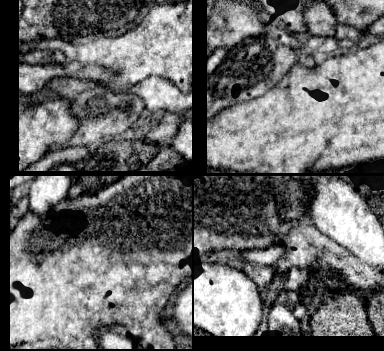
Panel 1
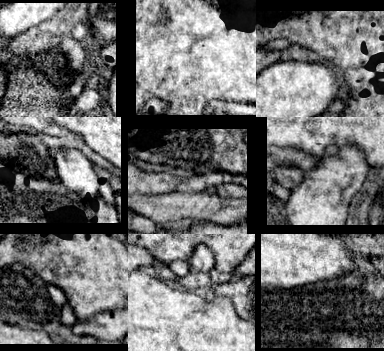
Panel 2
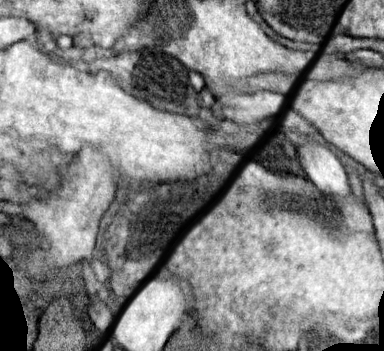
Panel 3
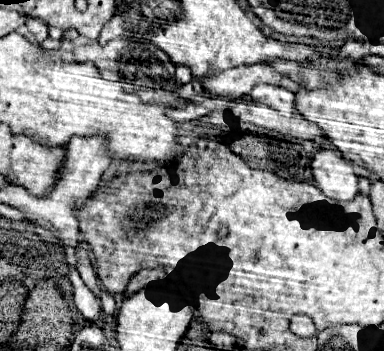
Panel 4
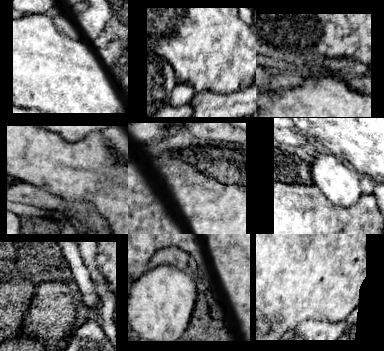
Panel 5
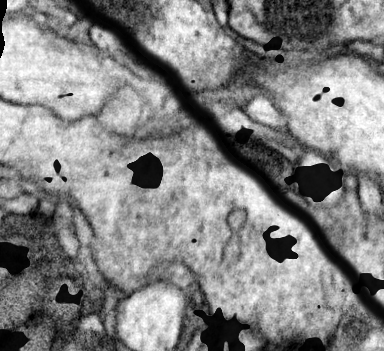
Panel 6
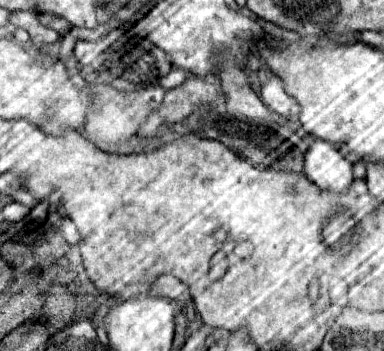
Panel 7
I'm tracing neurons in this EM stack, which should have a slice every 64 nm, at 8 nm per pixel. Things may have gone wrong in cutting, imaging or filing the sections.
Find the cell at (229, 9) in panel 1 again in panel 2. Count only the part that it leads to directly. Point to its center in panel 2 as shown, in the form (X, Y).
(98, 273)

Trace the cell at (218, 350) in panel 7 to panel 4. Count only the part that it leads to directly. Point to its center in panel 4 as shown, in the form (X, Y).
(224, 341)

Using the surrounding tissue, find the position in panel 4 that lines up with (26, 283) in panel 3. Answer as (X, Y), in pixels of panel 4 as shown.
(9, 270)

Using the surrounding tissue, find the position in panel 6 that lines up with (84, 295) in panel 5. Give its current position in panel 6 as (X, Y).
(88, 290)

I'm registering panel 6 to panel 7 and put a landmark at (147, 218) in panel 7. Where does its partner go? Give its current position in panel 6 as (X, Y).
(162, 203)

